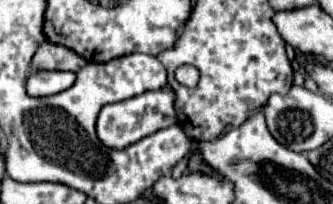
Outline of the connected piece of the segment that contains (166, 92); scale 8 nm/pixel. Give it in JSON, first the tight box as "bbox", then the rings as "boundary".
{"bbox":[97,87,177,149],"boundary":[[[161,87],[157,91],[145,91],[141,95],[135,95],[131,99],[119,101],[119,103],[109,103],[101,109],[99,119],[97,119],[97,135],[103,141],[103,145],[113,147],[113,149],[123,149],[159,129],[171,127],[177,123],[175,115],[175,91],[171,87]]]}

